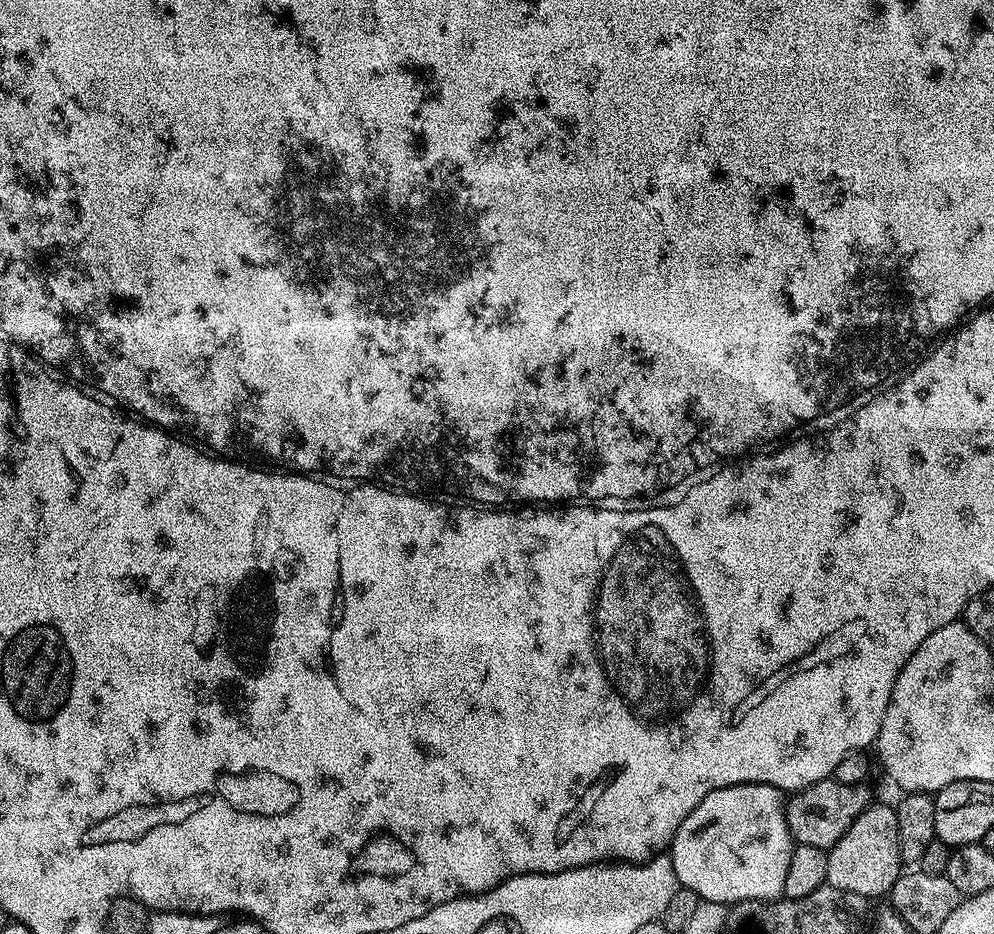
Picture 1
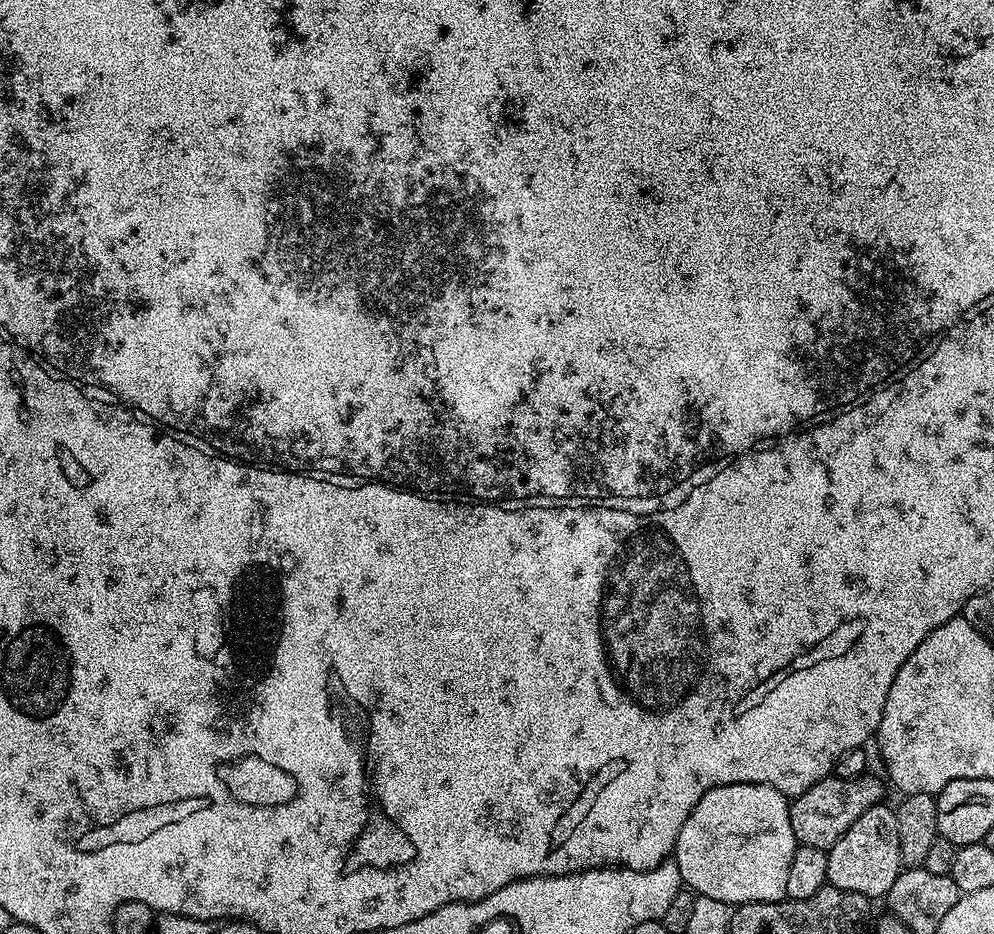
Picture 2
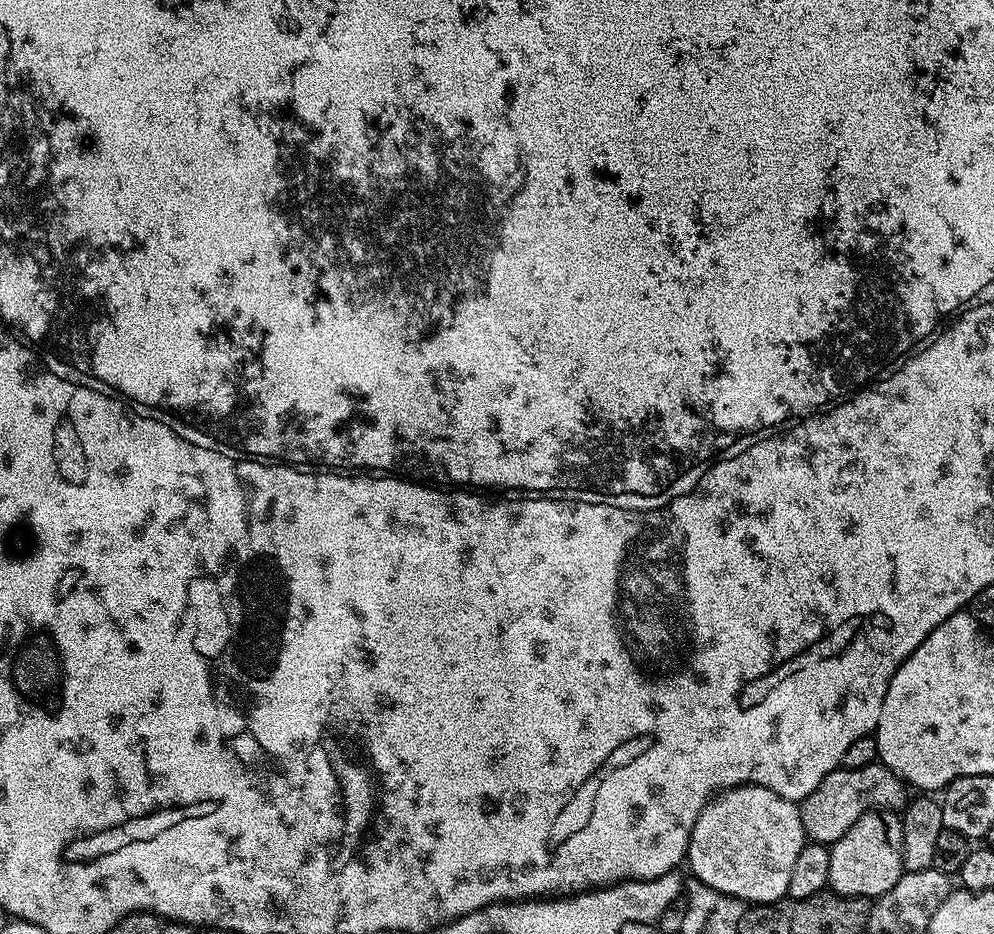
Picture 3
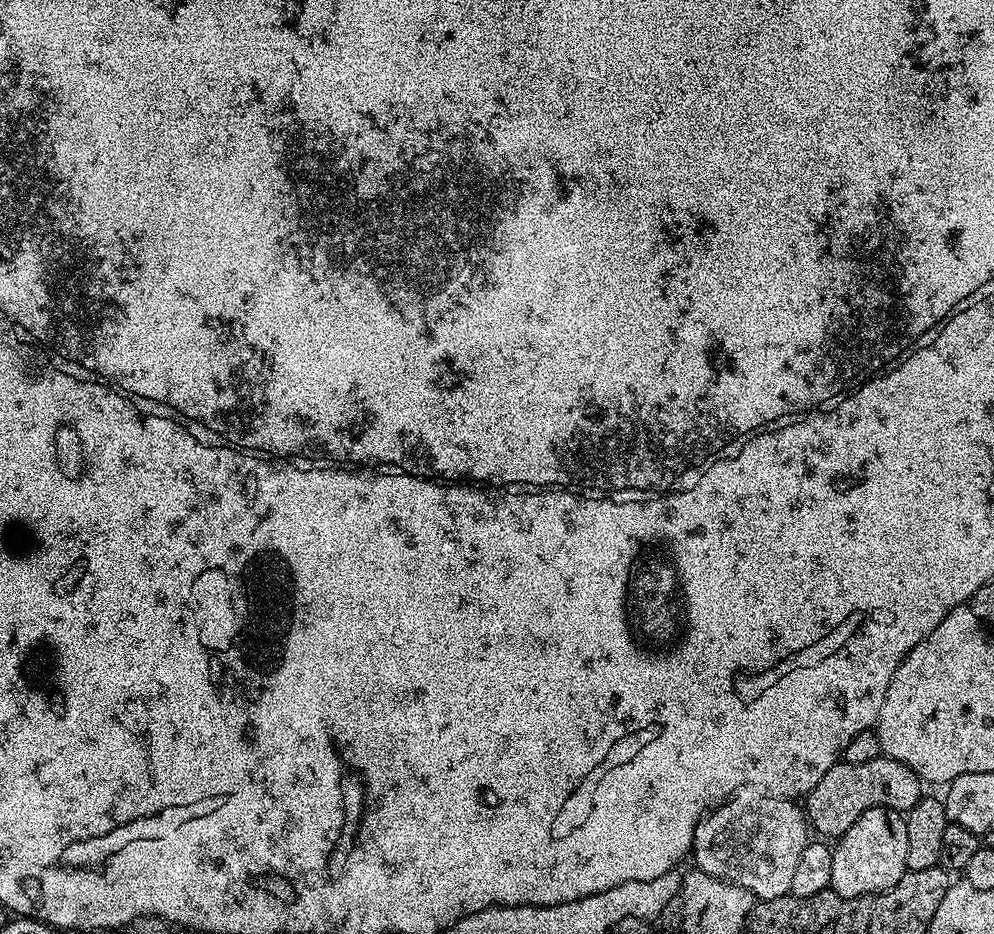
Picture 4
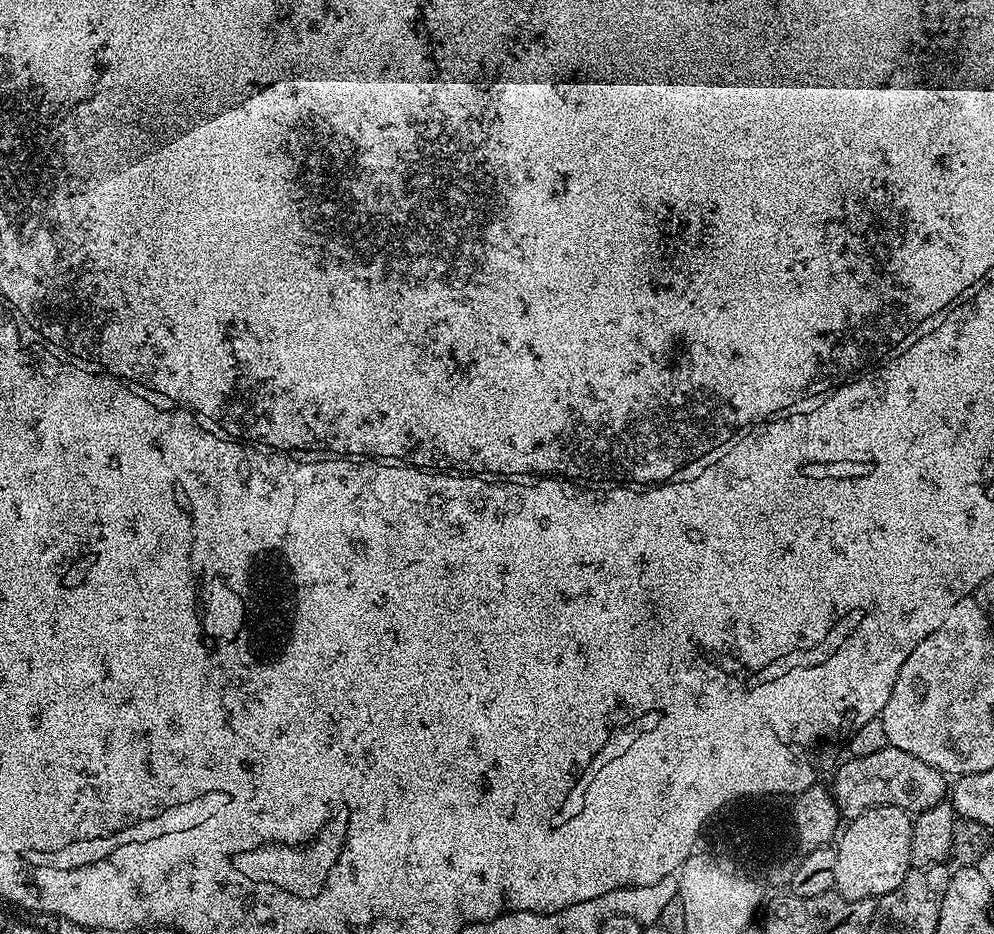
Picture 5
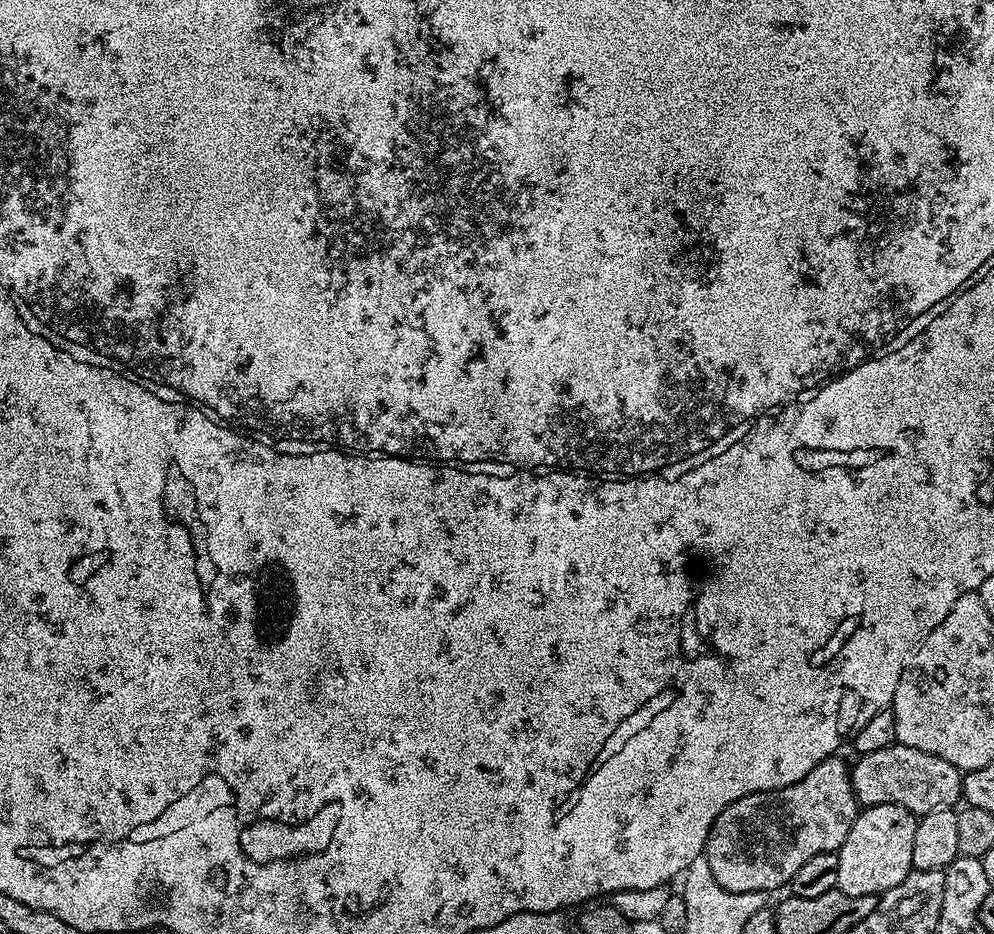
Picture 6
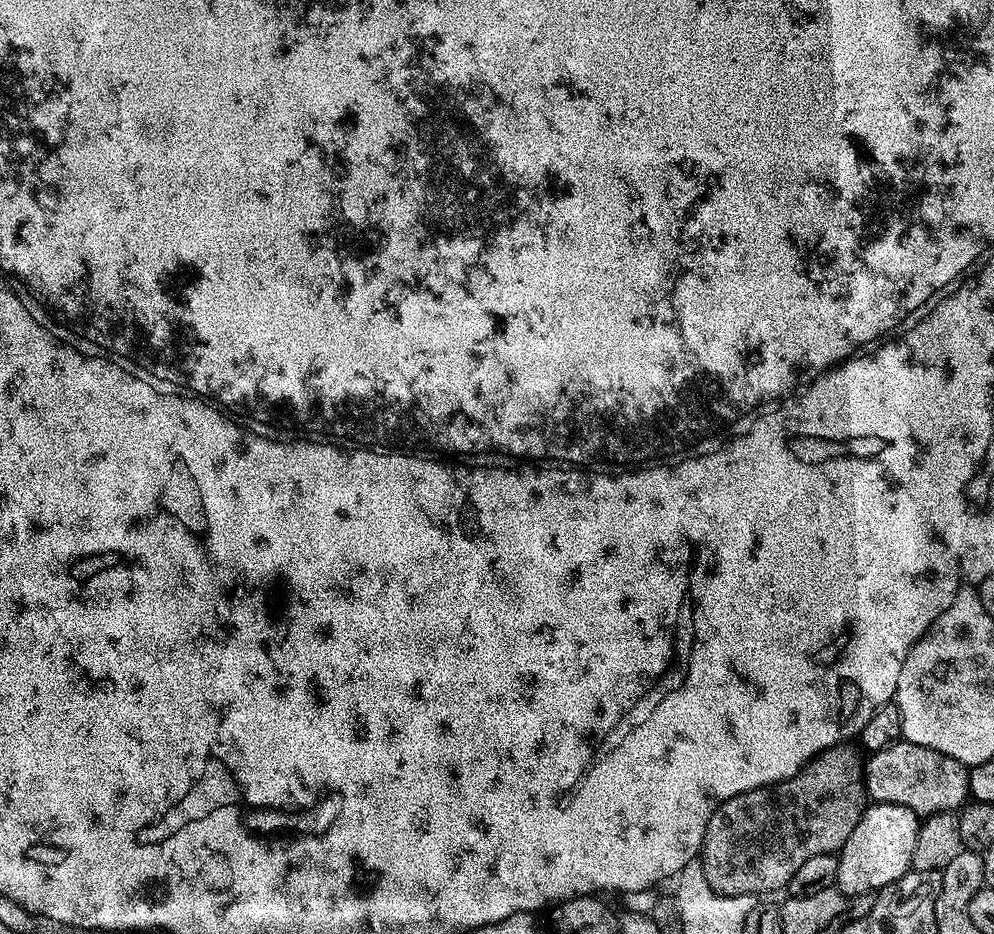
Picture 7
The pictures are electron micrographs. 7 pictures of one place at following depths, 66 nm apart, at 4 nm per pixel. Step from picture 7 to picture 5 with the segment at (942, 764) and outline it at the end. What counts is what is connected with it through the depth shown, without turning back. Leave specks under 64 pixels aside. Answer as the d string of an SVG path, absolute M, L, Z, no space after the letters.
M891 746L878 750L878 754L854 756L845 761L830 783L836 807L844 818L861 816L866 810L887 804L898 806L909 814L925 812L927 808L941 803L950 788L945 773L922 762L922 758L914 758L914 754L906 754L906 750Z

